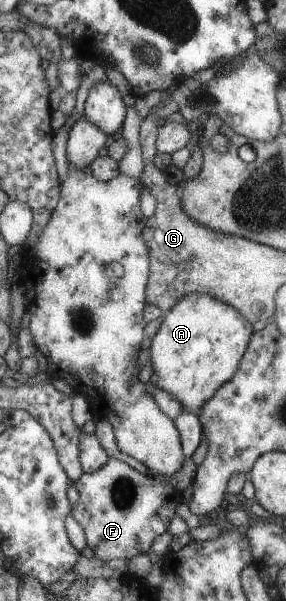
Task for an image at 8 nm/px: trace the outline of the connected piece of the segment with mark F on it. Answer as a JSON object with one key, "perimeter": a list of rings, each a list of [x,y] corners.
{"perimeter":[[[109,459],[104,466],[91,473],[84,473],[72,482],[78,491],[78,502],[71,505],[70,514],[81,526],[85,544],[92,550],[93,558],[112,560],[130,559],[140,553],[148,553],[154,538],[167,530],[170,519],[175,515],[174,507],[183,496],[169,493],[166,481],[161,477],[140,474],[118,459]]]}

